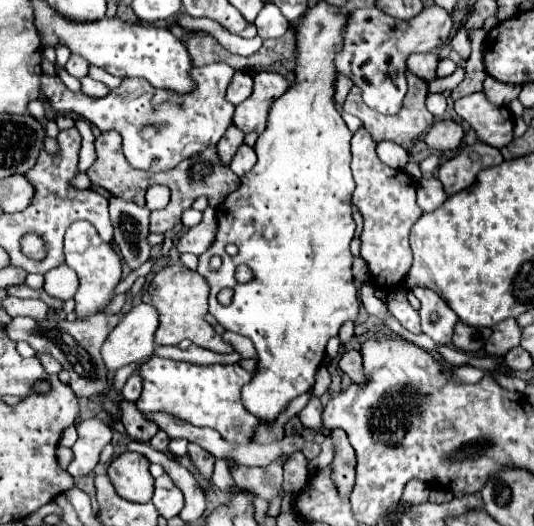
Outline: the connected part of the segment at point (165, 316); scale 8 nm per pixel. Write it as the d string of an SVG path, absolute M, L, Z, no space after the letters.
M183 265L163 267L147 287L147 293L143 295L143 301L151 303L159 311L159 327L155 333L155 343L179 345L183 339L191 339L199 347L217 353L231 353L233 347L229 347L229 343L225 343L221 337L213 341L215 329L205 321L205 315L209 311L207 297L209 297L209 285L205 283L205 277L201 277L197 271L191 271Z

